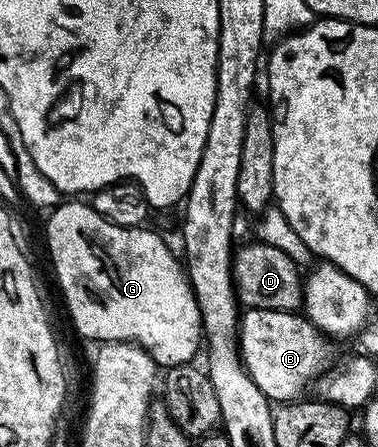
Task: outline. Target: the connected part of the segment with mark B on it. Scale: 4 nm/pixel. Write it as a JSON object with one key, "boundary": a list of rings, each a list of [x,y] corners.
{"boundary":[[[247,309],[239,319],[239,356],[247,373],[272,403],[302,398],[336,364],[336,342],[306,316],[286,309]]]}

